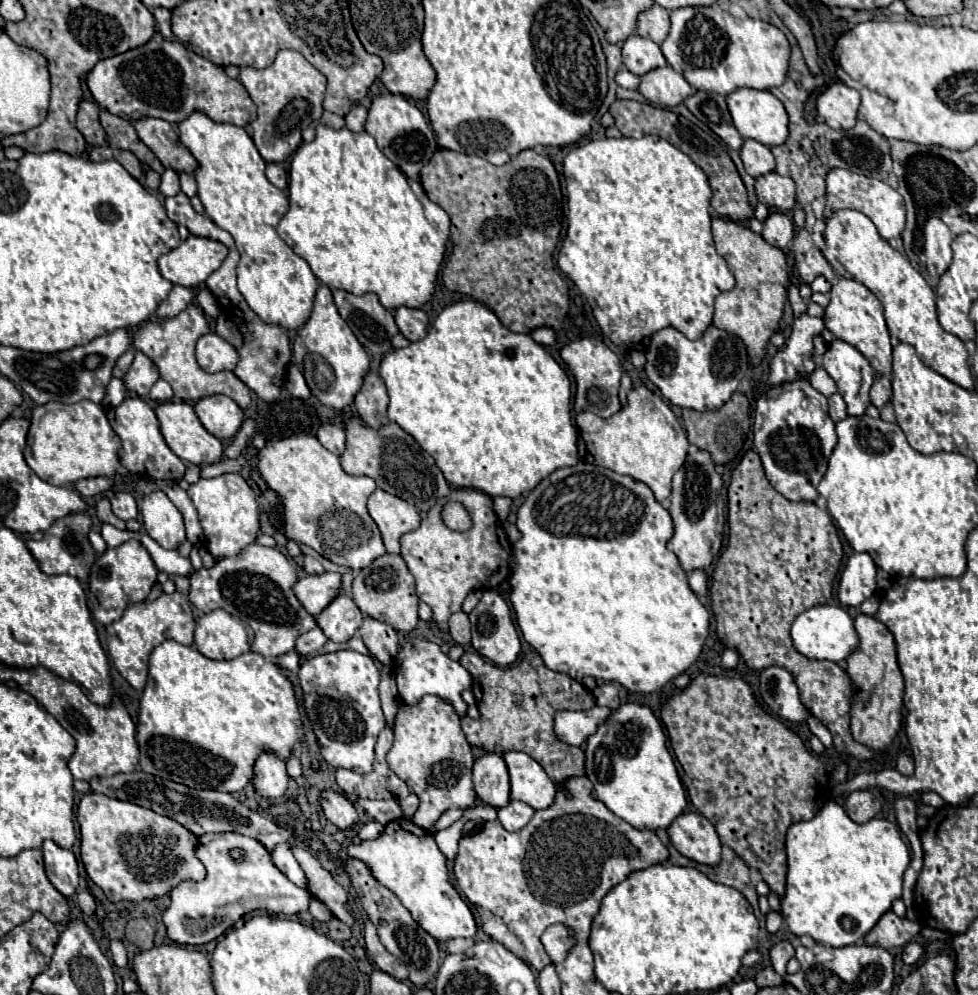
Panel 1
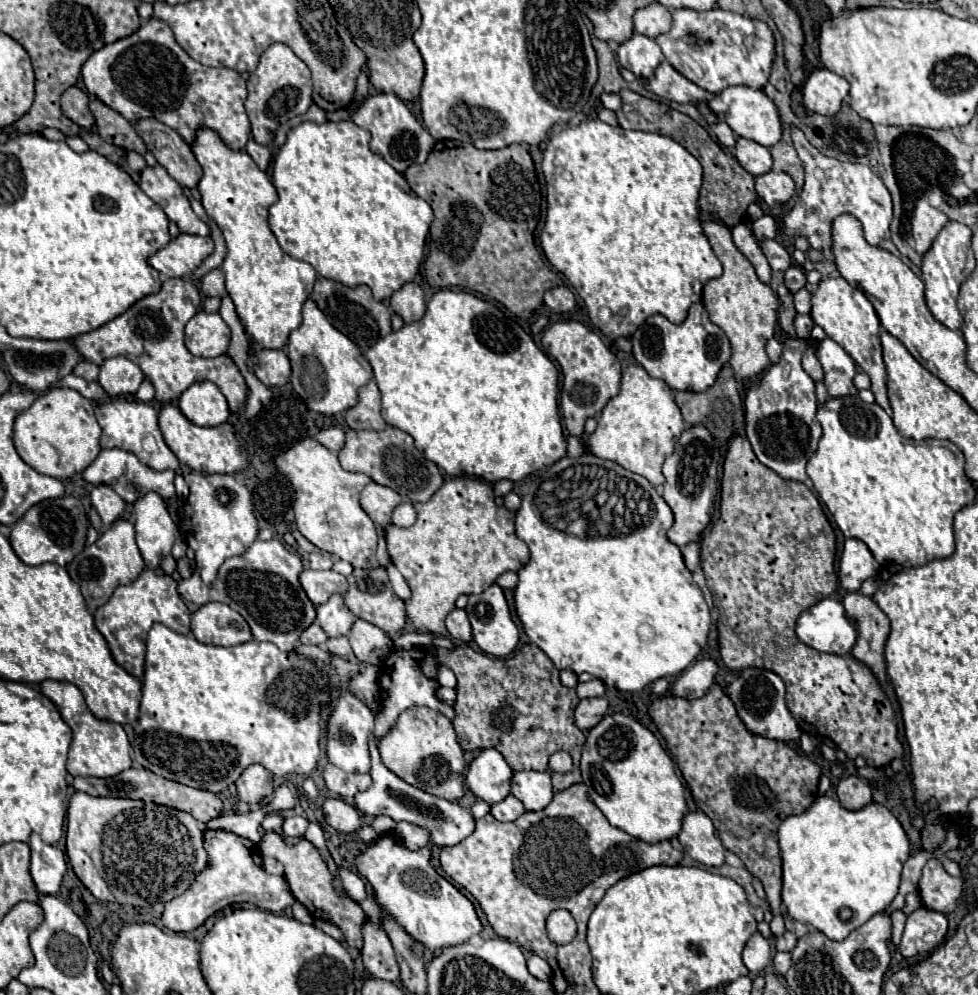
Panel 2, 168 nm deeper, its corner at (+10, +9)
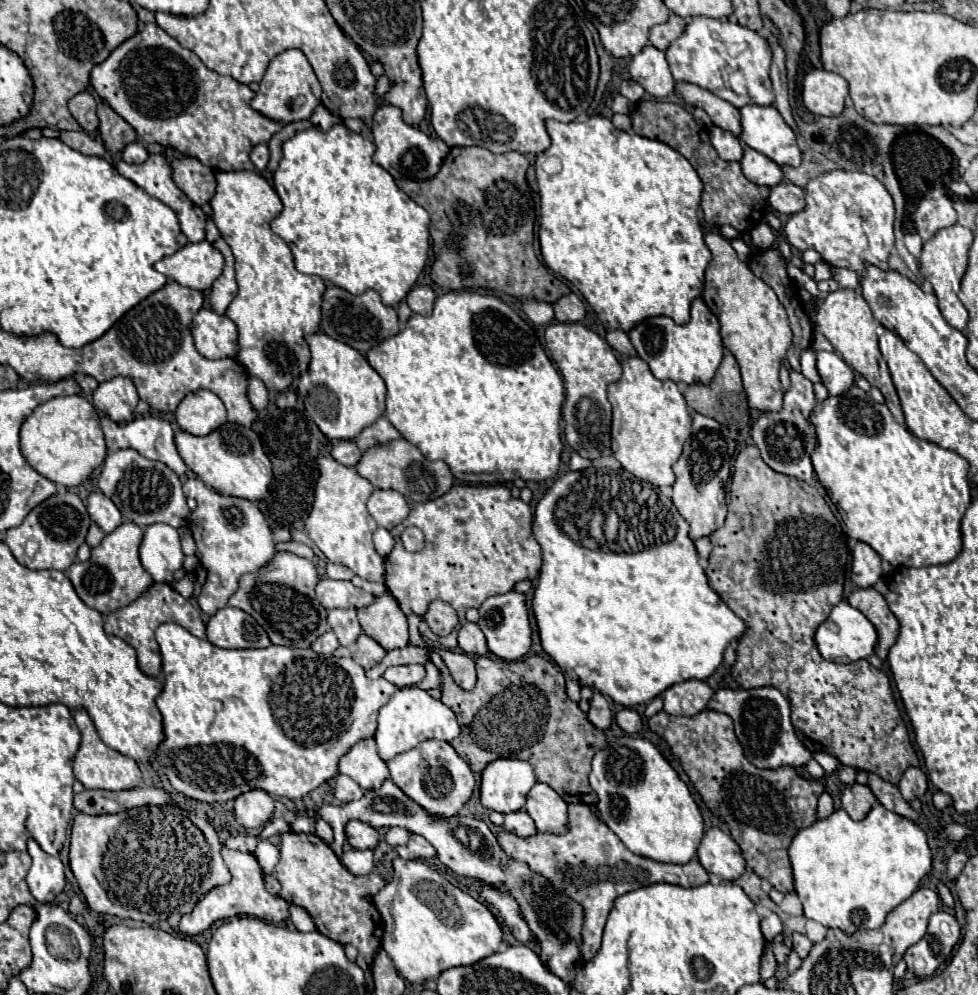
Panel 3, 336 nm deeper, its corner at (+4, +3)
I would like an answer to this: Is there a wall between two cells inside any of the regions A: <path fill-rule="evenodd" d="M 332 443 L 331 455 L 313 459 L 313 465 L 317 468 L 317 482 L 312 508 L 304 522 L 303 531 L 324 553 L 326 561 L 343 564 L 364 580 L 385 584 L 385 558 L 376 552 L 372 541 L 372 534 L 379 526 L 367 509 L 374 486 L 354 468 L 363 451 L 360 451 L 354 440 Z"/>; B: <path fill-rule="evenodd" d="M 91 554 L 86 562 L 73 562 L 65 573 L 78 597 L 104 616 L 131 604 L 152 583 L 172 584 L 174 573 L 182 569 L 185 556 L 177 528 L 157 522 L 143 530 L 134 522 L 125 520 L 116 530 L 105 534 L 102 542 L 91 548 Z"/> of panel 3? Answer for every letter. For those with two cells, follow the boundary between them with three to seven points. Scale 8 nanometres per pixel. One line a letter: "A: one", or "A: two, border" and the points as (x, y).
A: two, border (330, 455), (337, 461), (353, 467)
B: two, border (144, 530), (138, 546), (139, 560), (147, 573), (155, 581)

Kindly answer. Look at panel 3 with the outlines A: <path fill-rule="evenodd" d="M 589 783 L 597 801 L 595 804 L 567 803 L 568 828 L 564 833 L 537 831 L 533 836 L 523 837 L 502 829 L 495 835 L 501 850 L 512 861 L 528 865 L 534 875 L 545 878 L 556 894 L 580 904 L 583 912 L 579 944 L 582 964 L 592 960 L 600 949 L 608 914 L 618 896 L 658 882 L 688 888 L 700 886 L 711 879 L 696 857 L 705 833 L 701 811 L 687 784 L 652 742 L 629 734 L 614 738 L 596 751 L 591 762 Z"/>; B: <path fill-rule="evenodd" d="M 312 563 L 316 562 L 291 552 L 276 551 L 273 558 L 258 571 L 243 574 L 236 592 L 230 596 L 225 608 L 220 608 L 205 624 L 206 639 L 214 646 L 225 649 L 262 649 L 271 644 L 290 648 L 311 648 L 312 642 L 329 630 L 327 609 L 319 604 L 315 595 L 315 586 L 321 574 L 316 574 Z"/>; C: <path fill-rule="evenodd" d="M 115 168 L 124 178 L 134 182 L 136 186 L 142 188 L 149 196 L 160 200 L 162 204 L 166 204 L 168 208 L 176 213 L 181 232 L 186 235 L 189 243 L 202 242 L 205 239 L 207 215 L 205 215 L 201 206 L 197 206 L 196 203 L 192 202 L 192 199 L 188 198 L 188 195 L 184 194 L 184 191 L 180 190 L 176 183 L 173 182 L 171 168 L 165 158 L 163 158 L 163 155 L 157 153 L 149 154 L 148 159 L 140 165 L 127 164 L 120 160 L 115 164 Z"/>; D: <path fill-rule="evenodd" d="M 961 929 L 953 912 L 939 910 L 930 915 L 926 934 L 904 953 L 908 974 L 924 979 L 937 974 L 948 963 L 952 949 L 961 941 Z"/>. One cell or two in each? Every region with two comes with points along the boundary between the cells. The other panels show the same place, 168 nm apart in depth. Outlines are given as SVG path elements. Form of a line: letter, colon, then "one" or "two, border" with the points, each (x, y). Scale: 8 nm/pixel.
A: two, border (594, 804), (593, 806), (598, 816), (632, 851), (664, 862), (683, 863), (695, 857)
B: two, border (227, 605), (243, 609), (263, 629), (271, 643)
C: one
D: one

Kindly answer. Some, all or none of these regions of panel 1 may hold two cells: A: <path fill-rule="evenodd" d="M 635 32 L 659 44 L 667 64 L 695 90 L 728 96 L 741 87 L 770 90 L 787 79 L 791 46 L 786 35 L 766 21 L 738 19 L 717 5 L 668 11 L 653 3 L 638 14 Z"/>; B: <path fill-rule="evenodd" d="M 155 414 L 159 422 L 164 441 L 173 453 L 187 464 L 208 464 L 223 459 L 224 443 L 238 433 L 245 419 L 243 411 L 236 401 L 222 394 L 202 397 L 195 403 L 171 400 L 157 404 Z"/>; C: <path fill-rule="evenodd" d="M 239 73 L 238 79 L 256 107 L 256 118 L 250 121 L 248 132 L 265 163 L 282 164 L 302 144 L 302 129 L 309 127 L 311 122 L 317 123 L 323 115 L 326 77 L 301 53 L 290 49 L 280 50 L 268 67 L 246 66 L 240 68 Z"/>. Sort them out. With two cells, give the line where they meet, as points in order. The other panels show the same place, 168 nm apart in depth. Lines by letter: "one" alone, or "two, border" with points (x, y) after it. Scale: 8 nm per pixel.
A: two, border (670, 11), (669, 31), (659, 44)
B: two, border (193, 403), (193, 410), (201, 424), (223, 443)
C: one

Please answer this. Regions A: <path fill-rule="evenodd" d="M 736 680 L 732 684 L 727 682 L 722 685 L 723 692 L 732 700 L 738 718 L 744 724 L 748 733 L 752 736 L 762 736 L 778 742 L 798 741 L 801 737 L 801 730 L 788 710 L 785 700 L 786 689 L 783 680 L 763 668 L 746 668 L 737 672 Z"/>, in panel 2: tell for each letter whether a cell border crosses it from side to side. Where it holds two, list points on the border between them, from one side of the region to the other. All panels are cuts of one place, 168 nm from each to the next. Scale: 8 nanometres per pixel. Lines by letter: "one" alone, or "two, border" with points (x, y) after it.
A: one

